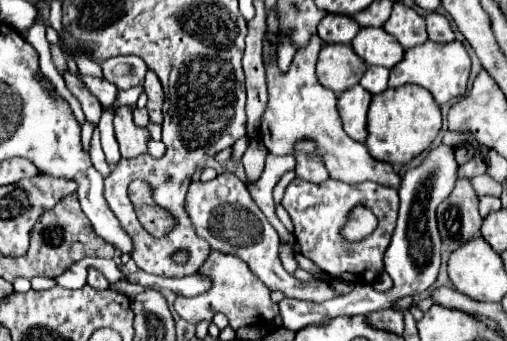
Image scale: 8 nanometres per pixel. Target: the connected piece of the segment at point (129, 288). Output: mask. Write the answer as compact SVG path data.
M120 281L120 284L112 283L110 284L109 288L113 291L120 291L121 294L127 294L127 296L129 297L144 292L148 289L147 287L143 287L137 284L132 284L127 281Z

